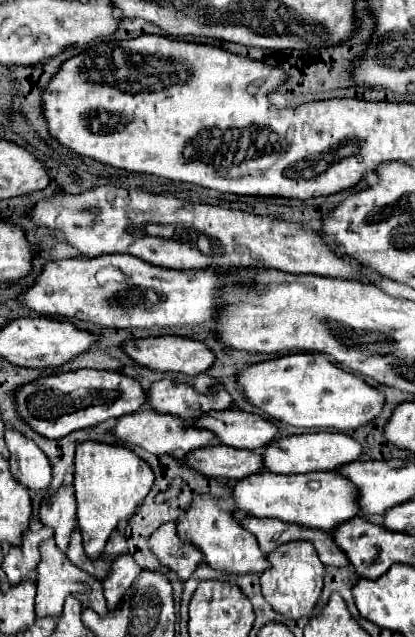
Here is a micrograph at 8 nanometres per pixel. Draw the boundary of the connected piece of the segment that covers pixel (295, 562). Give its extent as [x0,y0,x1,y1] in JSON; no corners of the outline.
[261,542,323,618]

